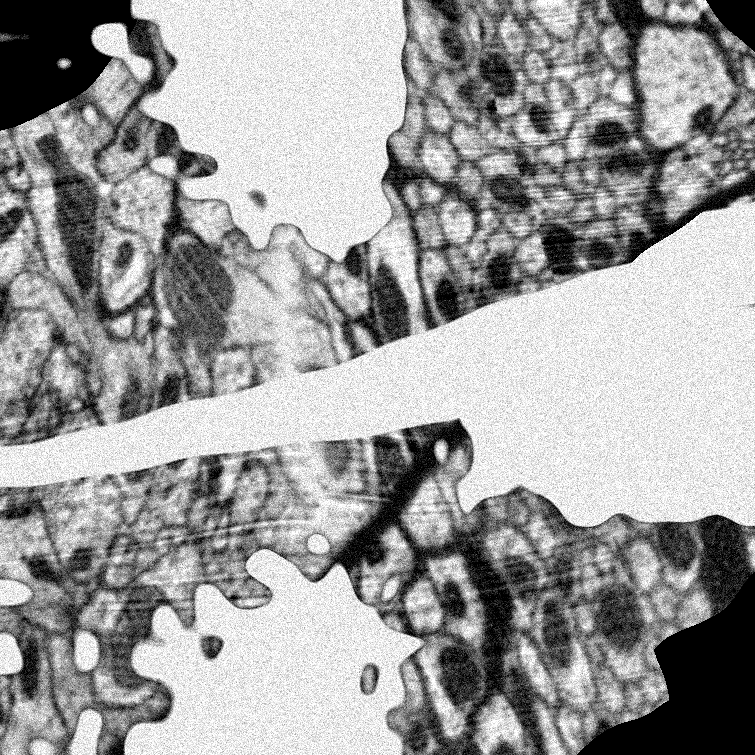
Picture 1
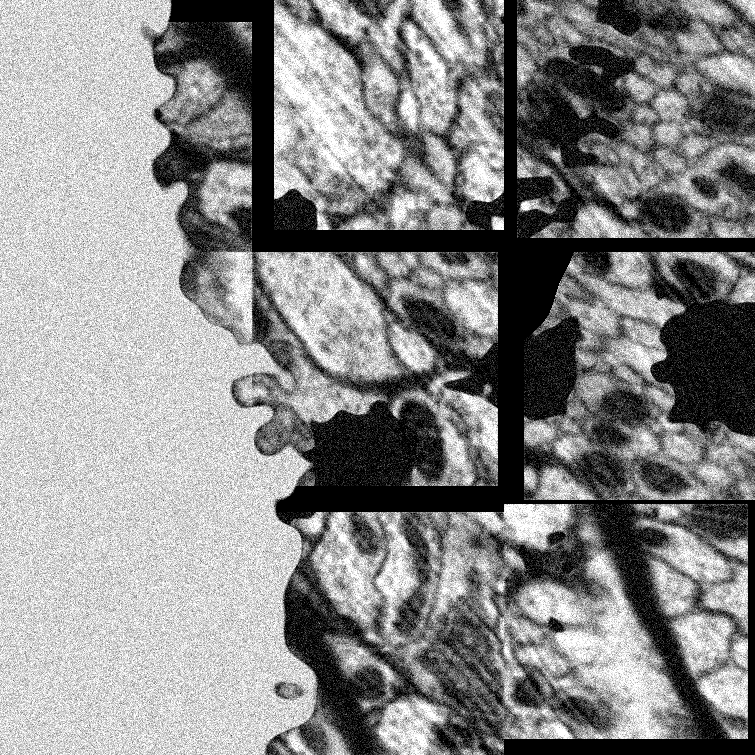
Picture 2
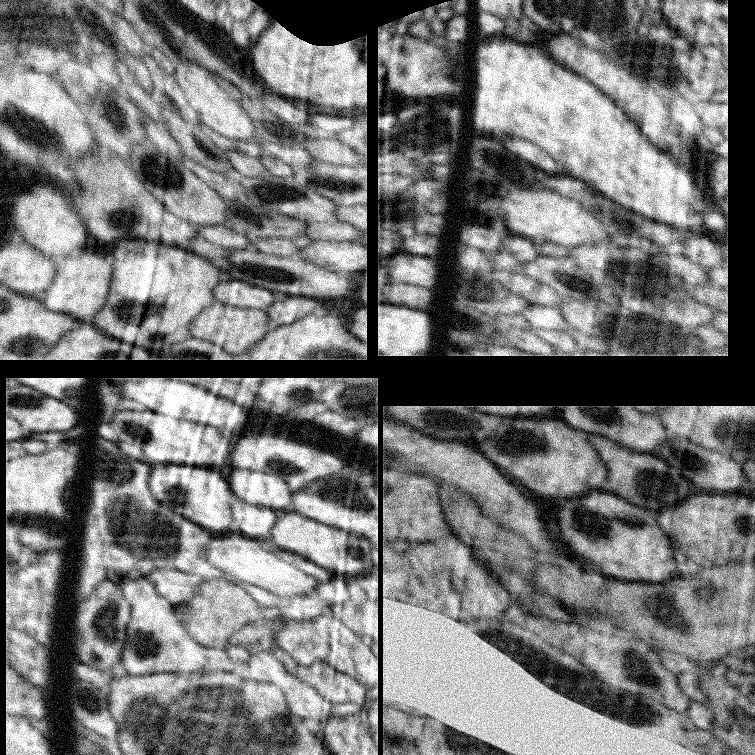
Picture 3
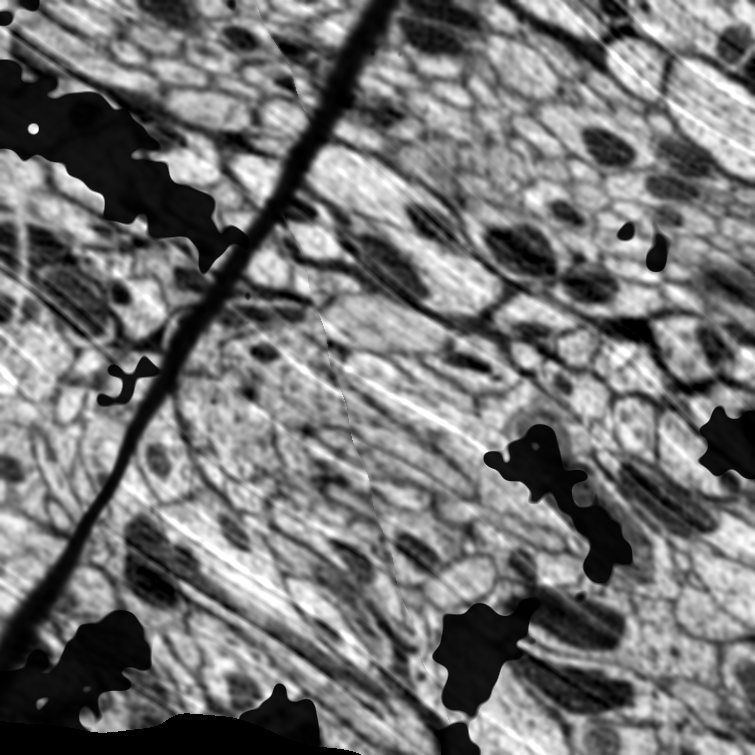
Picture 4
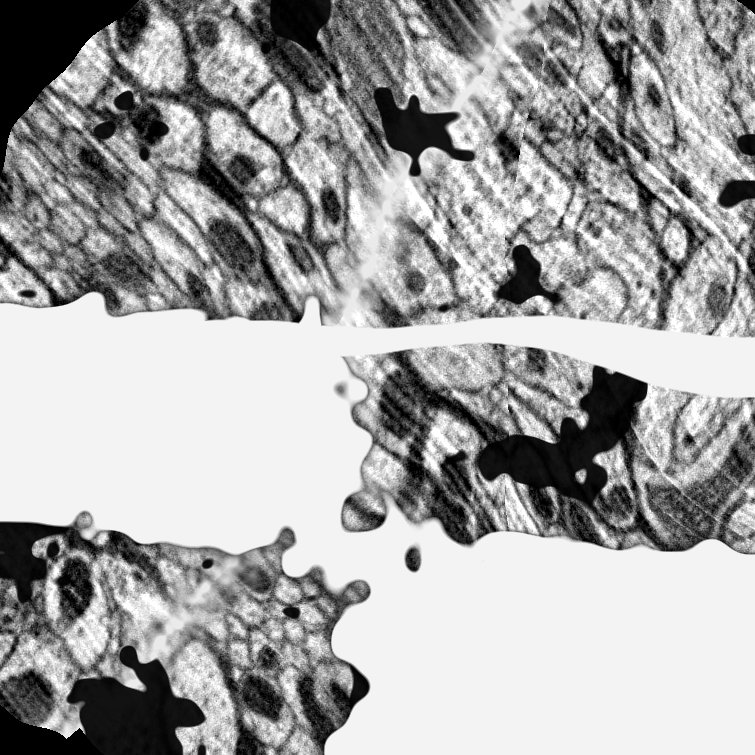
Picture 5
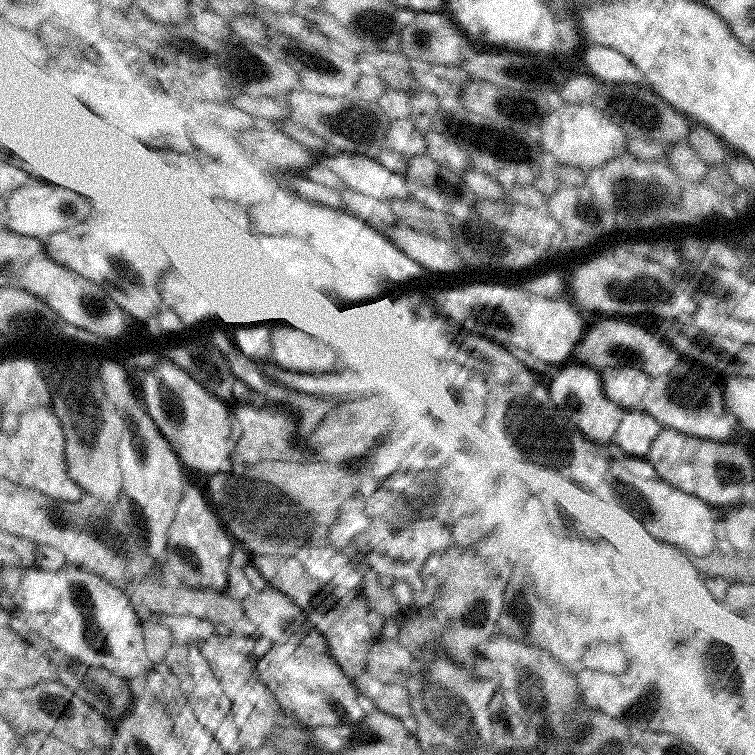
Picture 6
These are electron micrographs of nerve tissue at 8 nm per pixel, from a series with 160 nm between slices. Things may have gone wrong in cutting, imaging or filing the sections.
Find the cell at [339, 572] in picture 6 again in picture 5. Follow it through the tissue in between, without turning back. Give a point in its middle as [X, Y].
[497, 226]

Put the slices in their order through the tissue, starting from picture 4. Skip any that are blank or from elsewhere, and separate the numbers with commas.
4, 5, 2, 6, 1, 3

